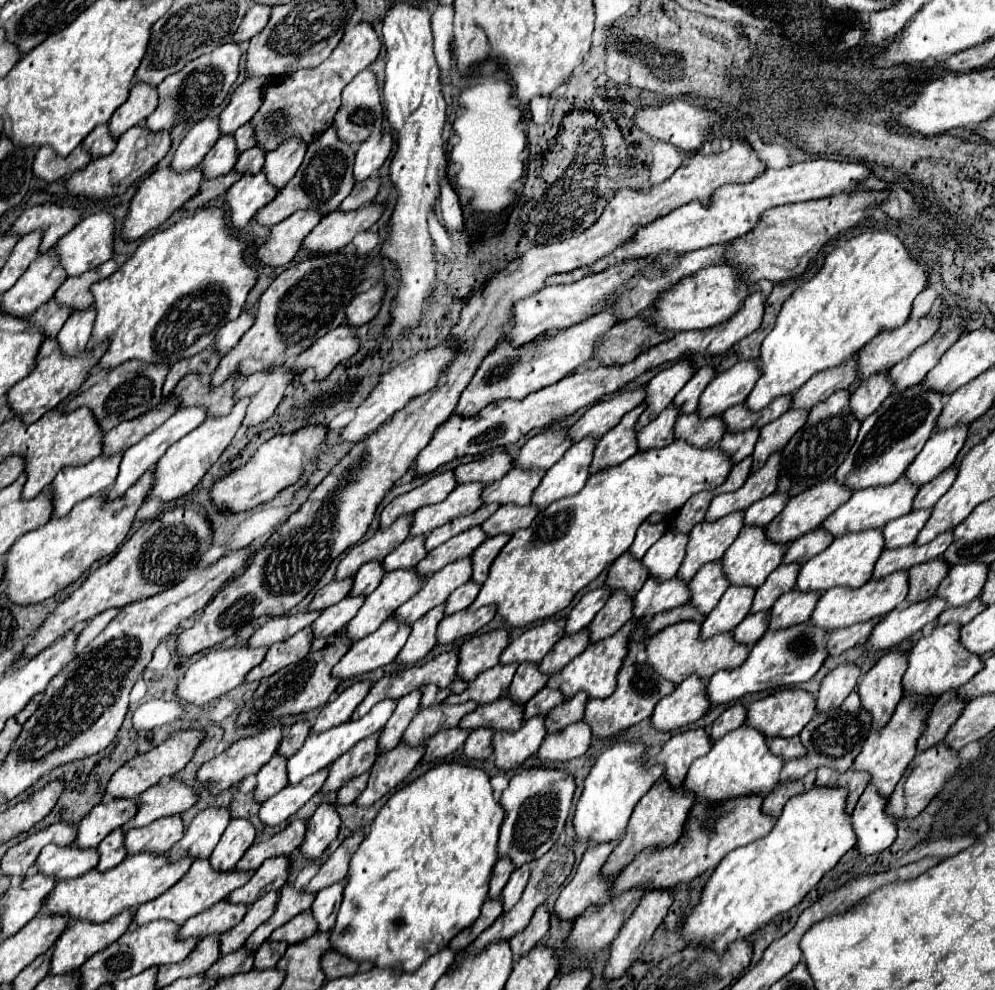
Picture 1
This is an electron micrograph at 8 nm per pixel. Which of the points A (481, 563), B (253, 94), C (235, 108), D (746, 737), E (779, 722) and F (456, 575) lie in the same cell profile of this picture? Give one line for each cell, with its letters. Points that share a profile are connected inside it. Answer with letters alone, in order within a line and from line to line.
A
B C
D
E
F

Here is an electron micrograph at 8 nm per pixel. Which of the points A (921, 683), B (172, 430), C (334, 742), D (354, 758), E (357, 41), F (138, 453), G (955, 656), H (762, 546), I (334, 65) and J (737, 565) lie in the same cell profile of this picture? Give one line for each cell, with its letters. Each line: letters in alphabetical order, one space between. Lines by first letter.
A G
B F
C
D
E I
H J

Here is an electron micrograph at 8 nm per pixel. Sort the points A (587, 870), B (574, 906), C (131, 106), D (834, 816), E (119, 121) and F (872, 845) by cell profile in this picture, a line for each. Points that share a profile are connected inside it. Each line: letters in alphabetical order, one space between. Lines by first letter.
A B
C E
D
F

